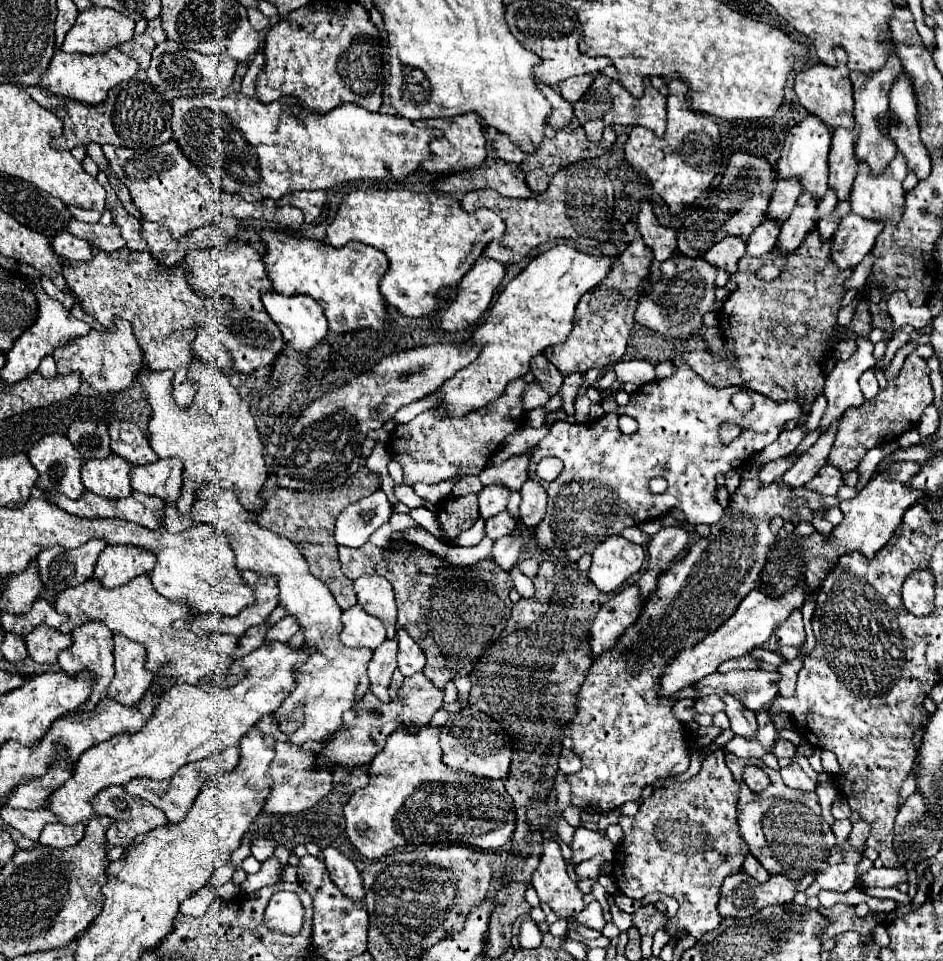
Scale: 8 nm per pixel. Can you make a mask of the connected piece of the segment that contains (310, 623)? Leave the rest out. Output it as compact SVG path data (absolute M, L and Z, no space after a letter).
M207 484L200 488L195 506L187 516L183 516L179 510L175 510L173 504L165 504L161 524L167 532L181 532L183 528L195 524L195 522L207 522L221 530L235 552L235 564L239 570L255 570L259 574L275 574L277 586L279 586L279 602L285 604L287 614L293 614L299 618L301 626L305 628L305 642L309 646L319 646L315 654L299 668L297 672L297 688L289 694L289 698L283 702L275 718L279 722L289 720L293 710L301 704L305 710L305 724L287 734L287 742L295 746L303 746L307 740L315 742L329 742L337 730L343 726L343 712L351 710L355 702L367 694L369 690L369 678L367 678L367 664L371 658L371 650L365 648L347 648L341 644L341 608L337 606L333 594L329 588L317 580L309 572L309 564L303 558L303 554L289 542L287 538L281 538L269 530L263 530L255 524L255 516L249 514L237 496L225 488L214 484Z

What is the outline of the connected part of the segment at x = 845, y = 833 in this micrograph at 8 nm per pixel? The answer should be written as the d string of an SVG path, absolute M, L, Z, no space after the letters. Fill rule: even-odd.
M849 819L840 821L836 820L831 828L836 837L835 848L837 848L837 850L841 850L841 846L843 846L845 840L849 837L852 829L852 823Z

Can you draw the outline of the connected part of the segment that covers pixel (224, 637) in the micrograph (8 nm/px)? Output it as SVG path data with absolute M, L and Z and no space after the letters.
M141 574L139 578L129 580L129 584L119 588L105 588L97 578L89 578L89 582L63 590L57 594L55 610L69 614L75 626L81 626L93 618L99 618L107 624L109 630L121 632L129 640L135 640L145 646L147 650L147 668L157 674L163 672L165 676L181 678L187 684L197 684L201 678L213 676L221 686L231 686L235 680L245 678L245 672L229 674L229 668L233 664L231 654L239 650L239 640L233 634L207 634L197 636L191 630L177 630L173 628L175 620L189 620L195 618L197 612L193 612L191 606L185 606L181 602L169 602L169 598L163 598L153 590L153 584L149 582L149 574Z

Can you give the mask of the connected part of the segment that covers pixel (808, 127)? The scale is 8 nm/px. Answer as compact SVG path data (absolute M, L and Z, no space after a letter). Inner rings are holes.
M807 114L799 124L789 128L789 132L787 132L785 146L783 146L781 156L779 156L777 164L775 164L779 178L799 176L801 184L803 184L803 188L807 192L823 196L825 190L827 190L827 174L829 174L829 166L827 166L829 146L831 146L831 130L829 130L829 126L825 126L819 118L813 118L813 114Z

